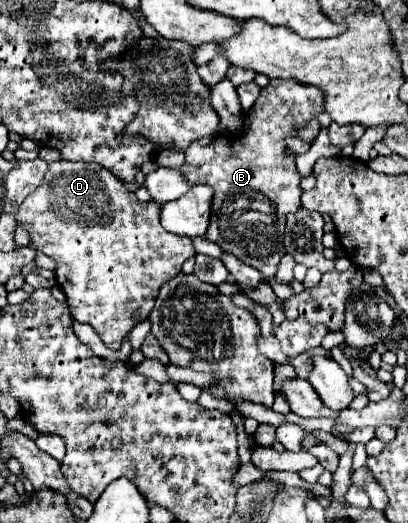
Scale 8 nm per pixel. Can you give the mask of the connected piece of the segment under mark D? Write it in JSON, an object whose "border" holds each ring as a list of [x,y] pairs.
{"border":[[[65,159],[49,165],[43,185],[39,185],[35,193],[27,195],[19,207],[17,223],[29,227],[31,245],[57,261],[55,279],[67,295],[71,317],[79,323],[89,323],[113,351],[119,351],[129,331],[149,317],[161,285],[177,277],[185,259],[195,255],[191,239],[165,231],[159,213],[159,203],[137,201],[135,193],[131,193],[123,181],[101,165],[71,163]]]}

